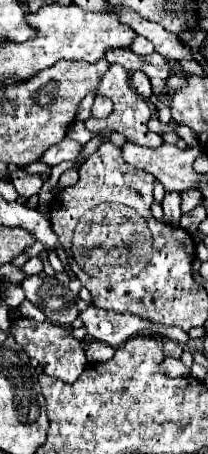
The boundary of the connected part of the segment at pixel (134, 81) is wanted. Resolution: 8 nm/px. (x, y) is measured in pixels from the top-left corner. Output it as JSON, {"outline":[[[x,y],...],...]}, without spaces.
{"outline":[[[134,72],[130,74],[130,84],[134,86],[134,90],[144,96],[144,98],[150,98],[152,96],[152,86],[148,82],[148,76],[144,76],[142,72]]]}

